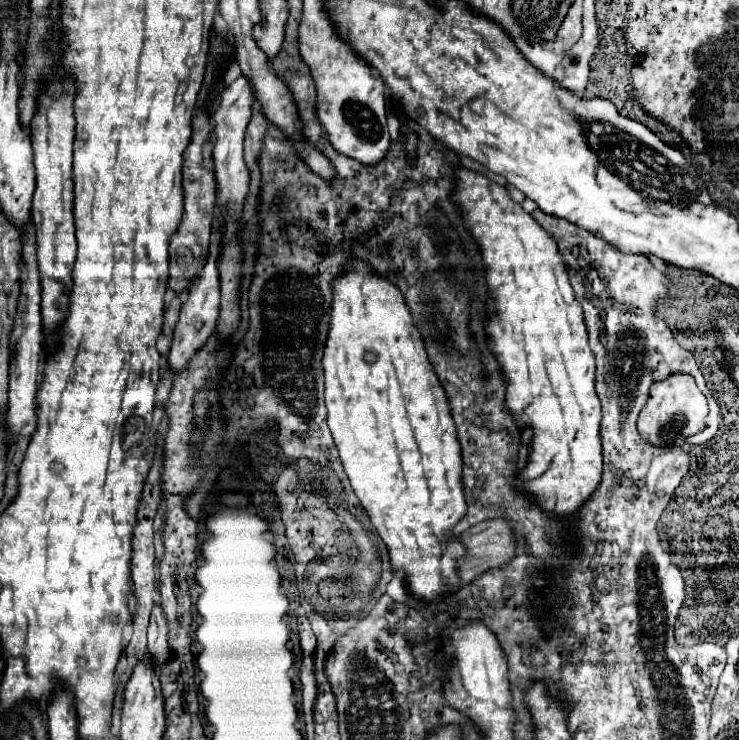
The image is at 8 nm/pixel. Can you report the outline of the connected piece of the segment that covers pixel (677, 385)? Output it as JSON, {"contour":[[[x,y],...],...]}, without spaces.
{"contour":[[[672,374],[670,378],[652,384],[650,398],[638,416],[638,432],[640,438],[648,440],[652,446],[670,448],[676,442],[702,432],[706,428],[706,416],[708,404],[694,378],[688,374]]]}

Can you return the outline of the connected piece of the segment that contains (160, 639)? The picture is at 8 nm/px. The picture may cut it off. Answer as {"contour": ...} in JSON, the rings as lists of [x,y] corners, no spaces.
{"contour":[[[154,604],[152,614],[150,614],[150,626],[148,626],[148,656],[152,656],[152,660],[156,664],[162,664],[168,660],[168,622],[166,616],[160,608],[160,604]]]}

